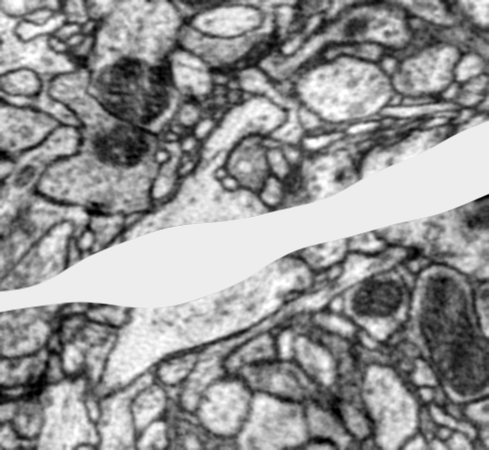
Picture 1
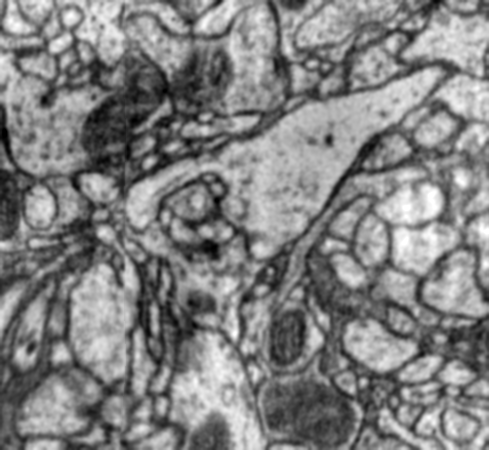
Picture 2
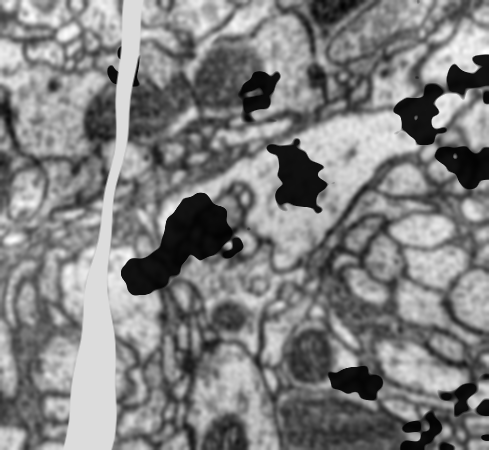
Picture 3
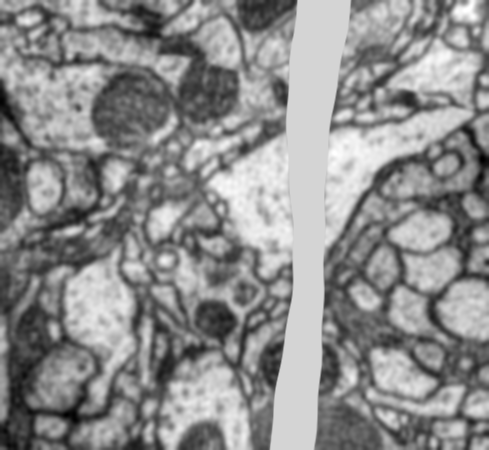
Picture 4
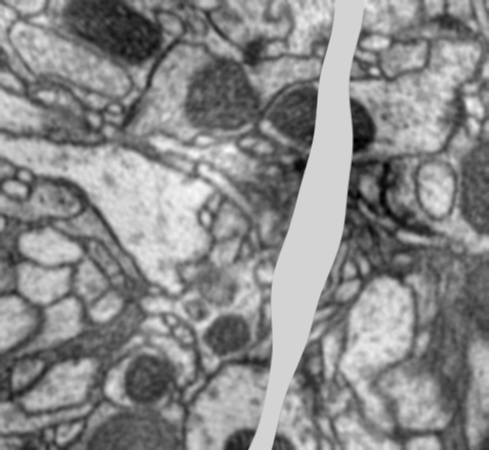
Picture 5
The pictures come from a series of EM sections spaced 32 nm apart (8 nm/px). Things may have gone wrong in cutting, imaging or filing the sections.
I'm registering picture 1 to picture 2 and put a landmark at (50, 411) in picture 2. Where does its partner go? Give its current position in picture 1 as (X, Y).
(430, 66)

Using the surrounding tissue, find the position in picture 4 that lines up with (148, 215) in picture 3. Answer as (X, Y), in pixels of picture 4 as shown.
(132, 222)

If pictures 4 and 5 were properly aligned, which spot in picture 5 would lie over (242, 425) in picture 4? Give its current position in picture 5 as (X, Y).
(197, 434)

